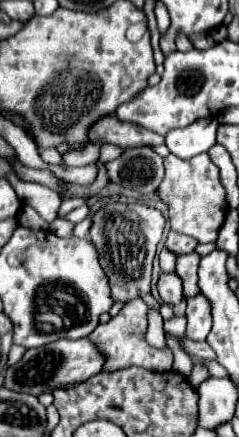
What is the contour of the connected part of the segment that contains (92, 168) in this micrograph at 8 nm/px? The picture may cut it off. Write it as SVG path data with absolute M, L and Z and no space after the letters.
M90 163L84 167L68 167L66 173L58 173L58 169L50 169L50 171L54 171L60 179L66 179L68 183L90 185L90 183L94 183L94 179L98 175L98 163Z

